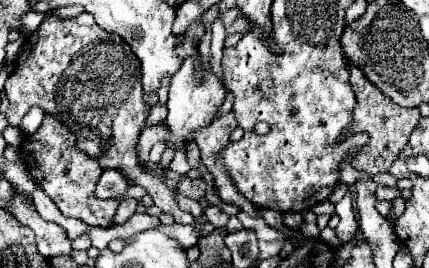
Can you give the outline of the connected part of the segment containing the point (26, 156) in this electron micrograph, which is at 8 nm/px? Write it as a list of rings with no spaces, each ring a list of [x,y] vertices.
[[[45,116],[41,126],[33,134],[23,136],[19,152],[31,172],[31,178],[57,204],[57,208],[63,212],[63,216],[77,218],[77,220],[85,222],[87,226],[107,228],[113,224],[113,216],[117,212],[119,202],[117,200],[99,200],[95,196],[95,184],[99,182],[103,168],[99,166],[99,162],[95,162],[95,158],[89,158],[85,152],[81,152],[77,148],[75,134],[69,132],[57,118]]]

